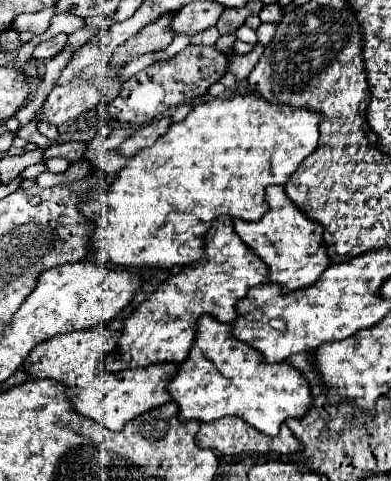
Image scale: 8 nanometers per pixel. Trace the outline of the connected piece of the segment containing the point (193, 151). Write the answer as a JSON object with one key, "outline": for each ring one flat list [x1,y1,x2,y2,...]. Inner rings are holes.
{"outline":[[237,94,237,96,233,96,233,98,229,98,229,100,223,100,223,98,215,98,215,100,209,100,209,102,201,102,201,104,197,104,197,106,193,106,193,110,187,114,187,118,183,120,183,122,173,122,171,126,169,126,169,130,167,130,167,134,163,134,159,140,157,140,157,144,153,144,151,148,143,148,143,150,139,150,133,158,131,158,131,162,117,174,117,178,115,178,115,182,107,188,107,190,101,190,99,192,99,200,101,202,105,202,105,212,103,212,103,216,95,222,97,224,97,234,93,236,93,240,91,240,91,251,95,256,97,262,102,265,107,265,107,262,111,262,111,264,121,264,121,266,127,266,127,268,141,268,141,266,145,266,145,268,173,268,173,266,187,266,187,264,193,264,195,260,199,260,201,256,203,256,203,250,205,250,205,234,207,234,207,230,211,228,211,222,215,220,215,218,219,218,219,216,225,216,225,214,229,214,229,216,233,216,233,218,241,218,241,220,259,220,259,216,263,216,263,212,267,212,267,202,265,202,265,186,269,186,269,184,287,184,287,180,289,180,289,176,297,170,297,166,309,156,309,154,313,154,315,152,315,148,317,148,317,138,319,138,319,124,321,124,321,120,323,120,323,116,319,114,319,112,313,112,313,110,309,110,309,108,293,108,293,106,289,106,289,104,273,104,273,102,269,102,269,100,265,100,263,96,259,96,259,94]]}

